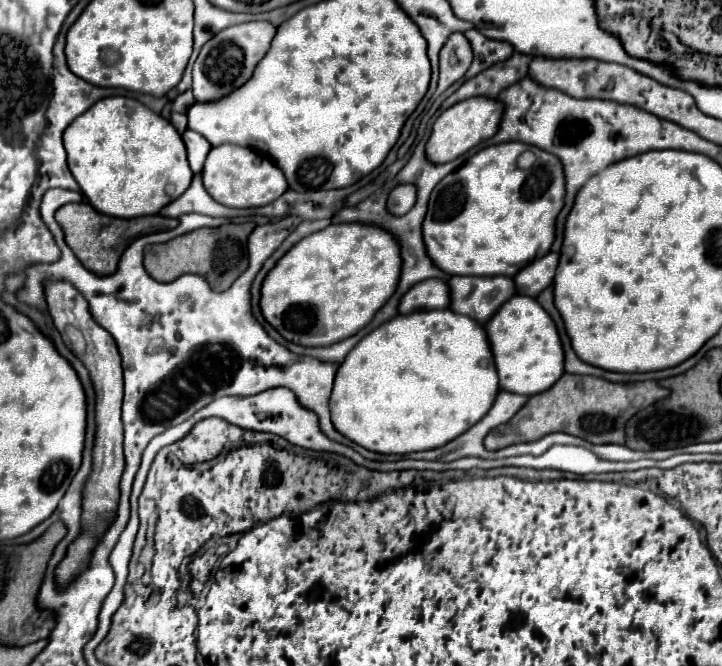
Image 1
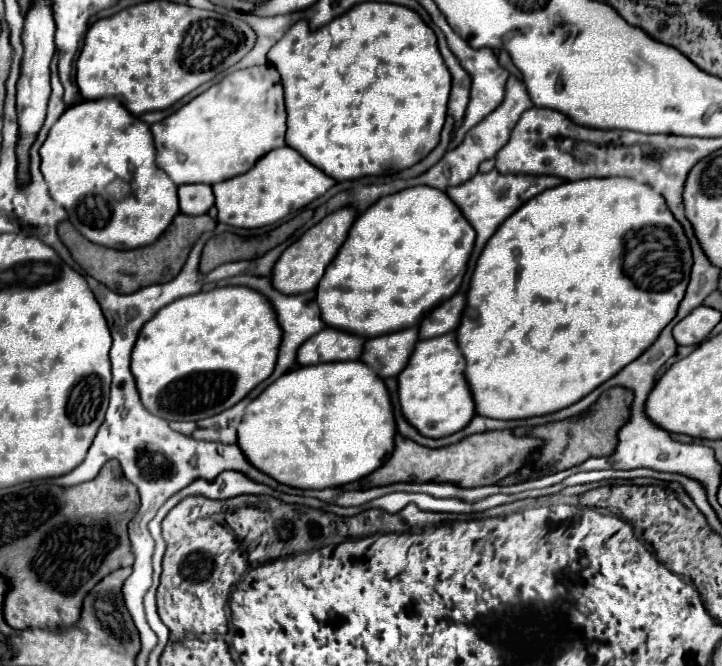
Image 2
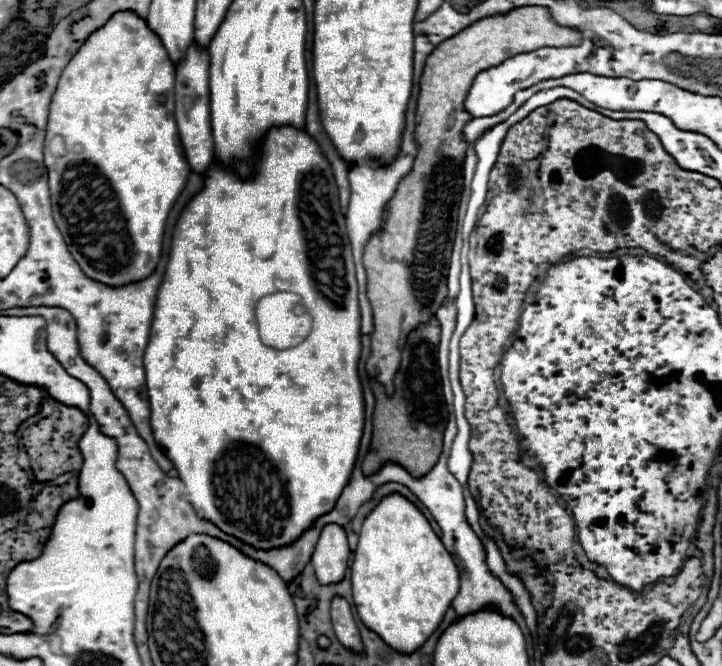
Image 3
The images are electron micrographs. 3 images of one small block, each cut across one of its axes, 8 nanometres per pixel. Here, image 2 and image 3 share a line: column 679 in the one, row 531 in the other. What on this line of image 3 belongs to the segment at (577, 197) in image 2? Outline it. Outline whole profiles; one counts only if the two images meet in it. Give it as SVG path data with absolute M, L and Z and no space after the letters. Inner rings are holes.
M272 128L262 148L258 174L252 180L242 182L234 178L232 172L216 168L216 164L208 168L208 172L204 174L204 180L206 180L204 190L188 202L188 206L182 210L180 220L174 228L170 260L166 266L164 282L160 286L160 294L156 298L156 314L152 320L150 342L144 352L146 388L148 388L148 400L150 400L150 426L158 446L164 450L166 458L172 460L174 468L178 470L178 478L184 480L188 500L194 506L196 514L212 522L214 526L218 526L222 532L236 536L238 540L258 550L270 550L270 548L280 548L284 544L292 544L308 528L312 528L316 518L328 514L336 506L342 490L350 482L350 476L358 458L360 440L364 432L364 394L358 378L362 342L360 342L358 284L354 274L352 248L348 246L348 234L346 234L344 216L338 204L338 188L334 182L332 166L320 152L318 144L308 136L308 132L300 132L294 128L280 128L280 130ZM276 292L298 294L302 298L306 312L312 316L310 334L298 346L292 346L286 350L276 350L262 344L256 316L254 316L258 300Z

